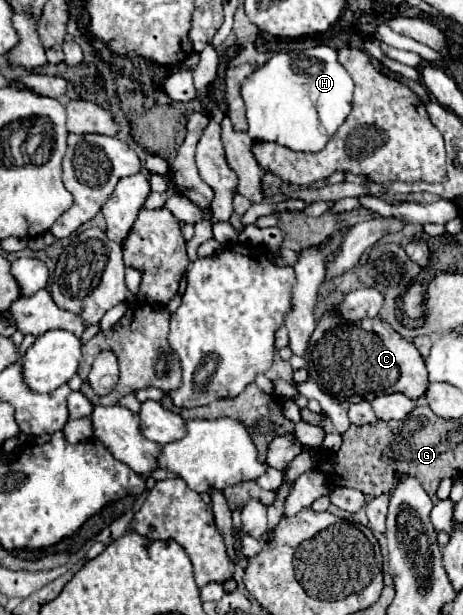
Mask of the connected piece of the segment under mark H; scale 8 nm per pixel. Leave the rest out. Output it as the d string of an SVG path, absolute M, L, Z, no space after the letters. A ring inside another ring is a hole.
M330 46L278 52L242 86L248 134L256 142L274 142L292 150L320 152L350 114L354 82Z

